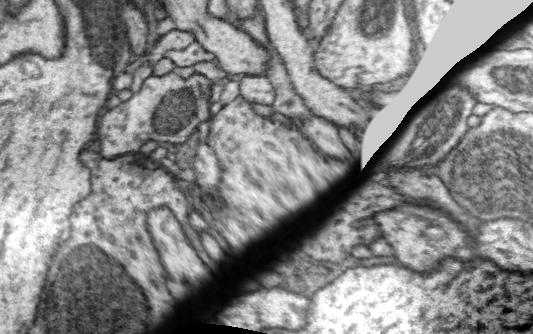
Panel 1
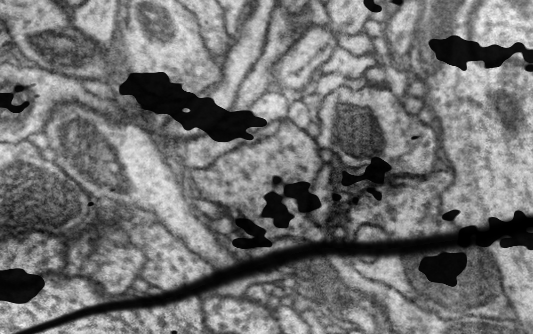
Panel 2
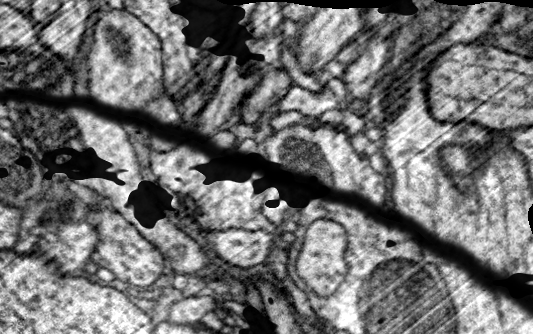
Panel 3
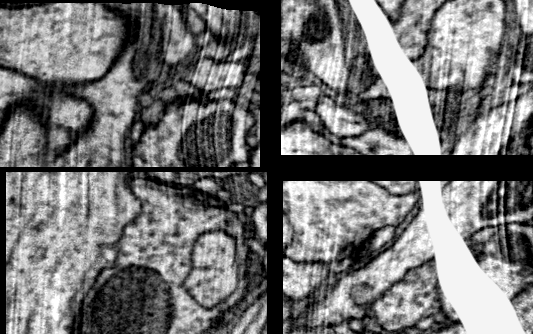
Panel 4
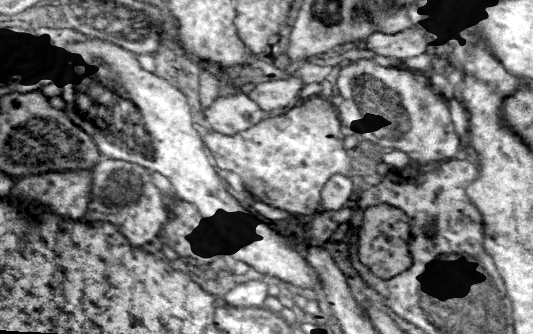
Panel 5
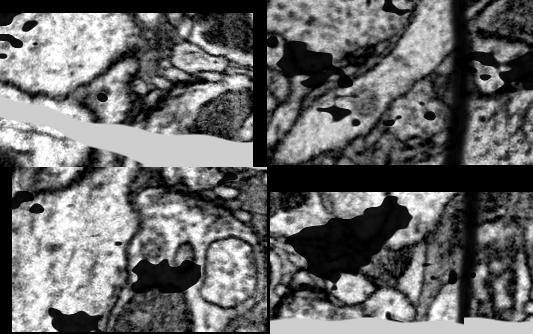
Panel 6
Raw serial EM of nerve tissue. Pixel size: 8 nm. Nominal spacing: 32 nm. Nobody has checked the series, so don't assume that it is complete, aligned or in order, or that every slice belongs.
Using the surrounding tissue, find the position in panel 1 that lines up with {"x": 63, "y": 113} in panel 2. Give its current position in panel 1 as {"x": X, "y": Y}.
{"x": 464, "y": 87}

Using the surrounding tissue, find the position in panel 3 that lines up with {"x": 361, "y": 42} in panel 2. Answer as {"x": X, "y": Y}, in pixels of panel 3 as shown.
{"x": 321, "y": 86}

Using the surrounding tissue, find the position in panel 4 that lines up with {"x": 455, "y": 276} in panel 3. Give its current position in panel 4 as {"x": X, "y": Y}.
{"x": 80, "y": 280}

